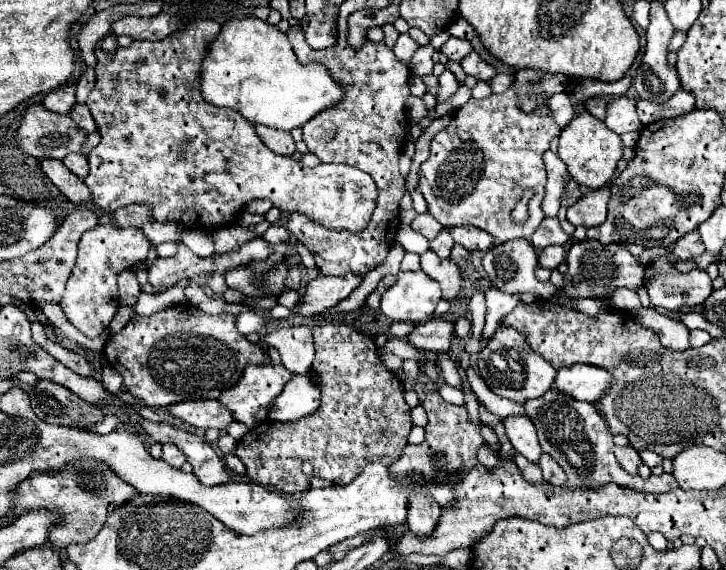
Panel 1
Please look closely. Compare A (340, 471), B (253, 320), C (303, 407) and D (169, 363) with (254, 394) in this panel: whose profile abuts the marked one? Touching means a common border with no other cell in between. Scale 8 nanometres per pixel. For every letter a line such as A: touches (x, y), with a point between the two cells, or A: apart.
A: touches (258, 423)
B: apart
C: touches (278, 395)
D: touches (242, 375)

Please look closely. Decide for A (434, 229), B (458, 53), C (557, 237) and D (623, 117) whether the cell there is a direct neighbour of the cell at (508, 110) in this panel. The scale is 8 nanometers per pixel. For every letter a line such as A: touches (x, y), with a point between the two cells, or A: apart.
A: touches (435, 218)
B: apart
C: touches (536, 229)
D: apart

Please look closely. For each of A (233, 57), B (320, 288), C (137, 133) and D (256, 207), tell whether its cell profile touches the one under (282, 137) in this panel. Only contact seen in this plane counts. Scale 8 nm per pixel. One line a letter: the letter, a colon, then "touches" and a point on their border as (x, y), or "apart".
A: touches (272, 127)
B: apart
C: touches (267, 146)
D: apart

